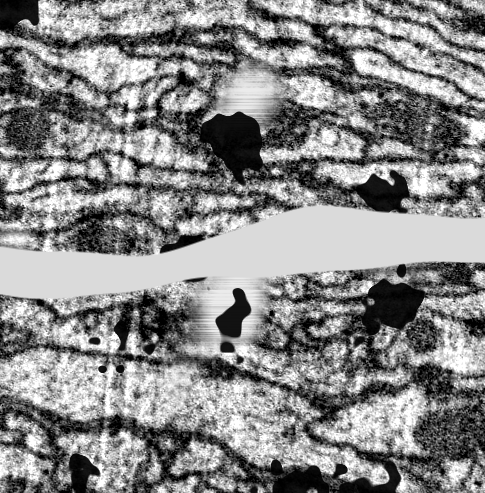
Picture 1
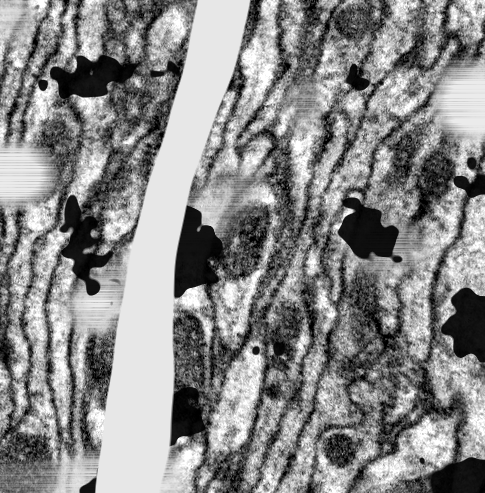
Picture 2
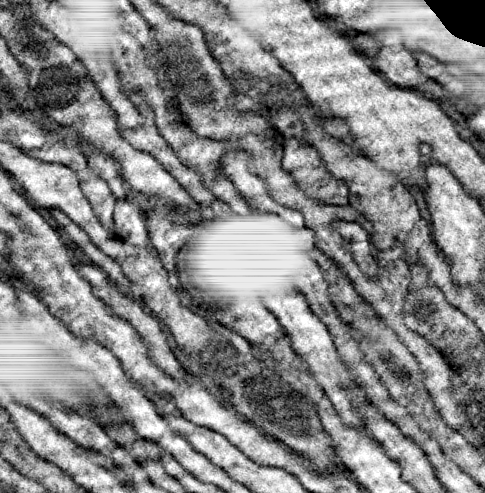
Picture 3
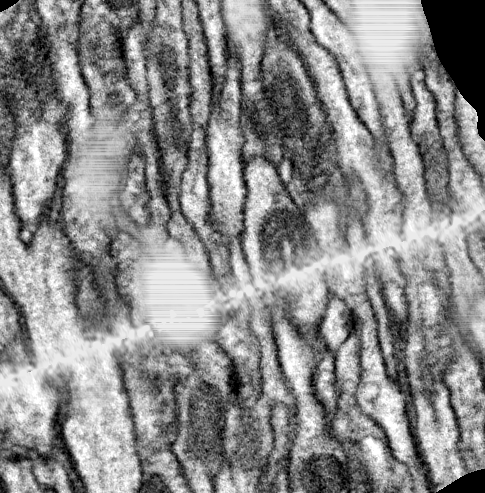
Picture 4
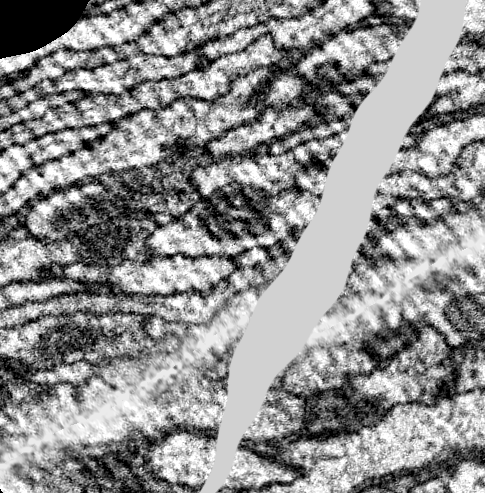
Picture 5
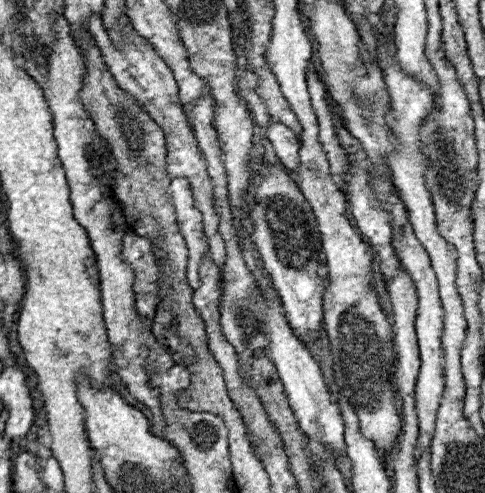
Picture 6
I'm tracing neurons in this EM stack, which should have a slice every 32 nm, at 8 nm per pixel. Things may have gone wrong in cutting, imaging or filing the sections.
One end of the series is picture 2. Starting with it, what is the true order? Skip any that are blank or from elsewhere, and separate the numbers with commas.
2, 6, 1, 3, 4, 5

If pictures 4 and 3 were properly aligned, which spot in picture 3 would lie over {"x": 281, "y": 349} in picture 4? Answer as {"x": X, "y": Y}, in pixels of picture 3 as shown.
{"x": 161, "y": 171}

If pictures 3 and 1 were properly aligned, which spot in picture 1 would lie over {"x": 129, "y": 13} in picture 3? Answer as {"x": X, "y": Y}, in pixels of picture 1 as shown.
{"x": 8, "y": 224}

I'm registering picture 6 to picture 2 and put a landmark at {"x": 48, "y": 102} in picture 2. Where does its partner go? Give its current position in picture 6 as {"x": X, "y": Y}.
{"x": 451, "y": 108}

